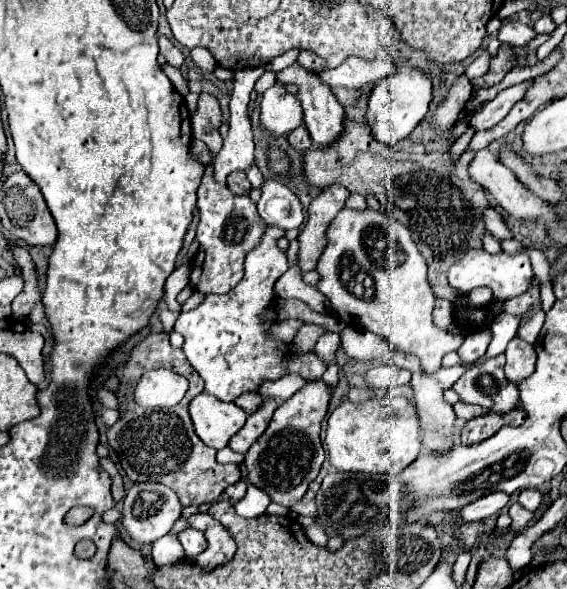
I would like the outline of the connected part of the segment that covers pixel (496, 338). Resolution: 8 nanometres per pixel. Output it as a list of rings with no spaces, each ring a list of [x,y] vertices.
[[[502,312],[497,315],[490,325],[493,337],[484,358],[492,358],[502,354],[512,338],[517,335],[521,317]]]

